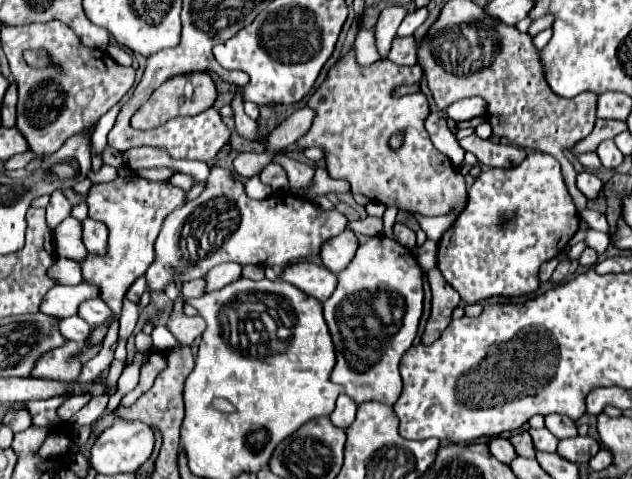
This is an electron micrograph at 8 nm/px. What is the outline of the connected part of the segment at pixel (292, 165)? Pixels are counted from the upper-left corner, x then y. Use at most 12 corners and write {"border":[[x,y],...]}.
{"border":[[282,154],[280,162],[290,178],[290,188],[296,192],[308,190],[314,180],[310,164],[294,162]]}

